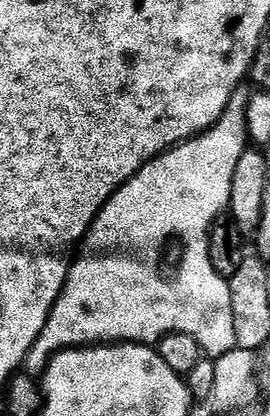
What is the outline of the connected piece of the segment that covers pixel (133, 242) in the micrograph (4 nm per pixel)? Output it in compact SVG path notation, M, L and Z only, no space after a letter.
M237 90L230 98L222 118L216 125L206 129L200 136L195 136L192 140L185 140L184 143L169 148L167 152L160 156L155 156L146 166L142 166L142 170L135 172L106 202L106 206L96 215L96 220L90 226L88 233L84 235L84 239L75 253L68 269L66 282L50 310L50 318L46 322L46 326L42 326L42 334L38 334L34 346L30 346L30 354L26 354L23 371L27 375L33 378L43 377L45 370L48 369L49 362L56 357L57 352L63 352L65 348L119 343L156 346L159 345L163 336L175 332L190 334L190 338L194 338L194 342L198 342L201 353L208 358L220 357L236 347L233 307L230 304L230 286L228 280L220 276L218 270L214 270L214 266L210 262L208 231L212 229L213 222L221 219L222 213L227 209L230 202L230 186L234 182L234 170L238 167L238 158L242 158L242 154L246 151L248 127L246 126L244 111L248 109L248 98L249 93L247 91Z

